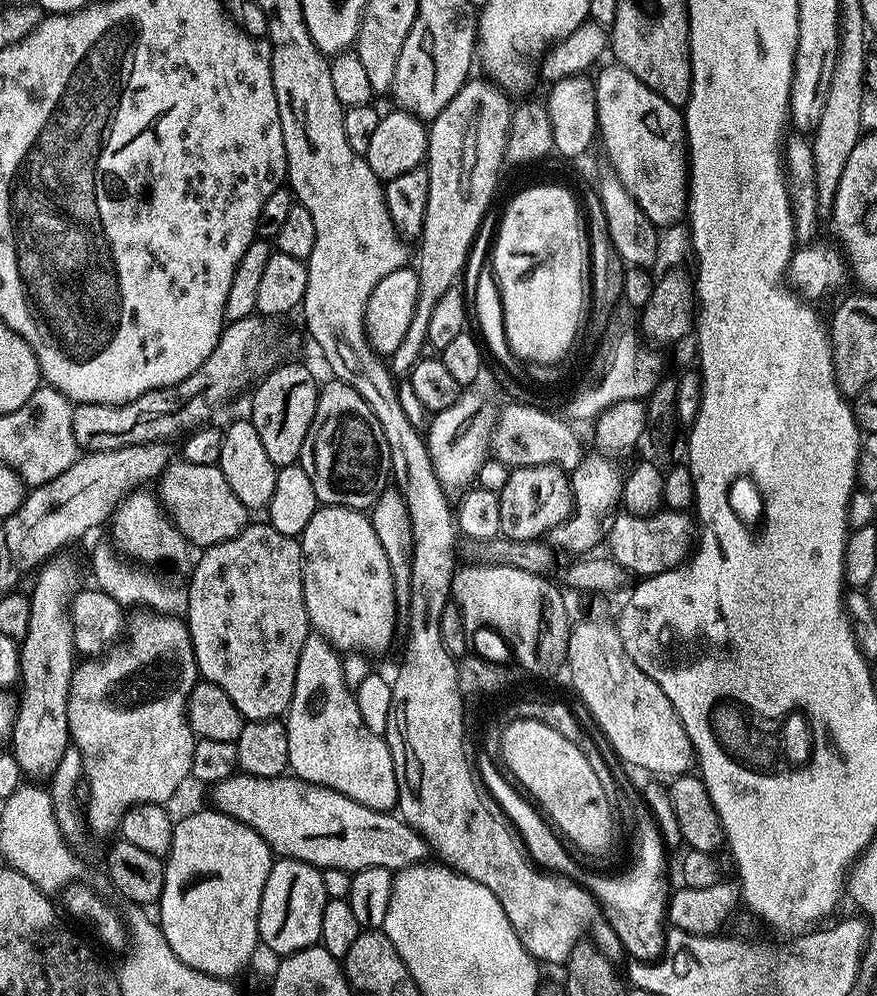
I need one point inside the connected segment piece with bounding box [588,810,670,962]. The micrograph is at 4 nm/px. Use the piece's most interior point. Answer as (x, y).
(636, 903)

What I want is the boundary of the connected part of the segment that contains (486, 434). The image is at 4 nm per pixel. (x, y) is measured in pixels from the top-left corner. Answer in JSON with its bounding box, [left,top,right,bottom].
[426,390,494,493]

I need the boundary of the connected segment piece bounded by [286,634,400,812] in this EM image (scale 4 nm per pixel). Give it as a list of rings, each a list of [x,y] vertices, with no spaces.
[[[309,634],[298,658],[294,694],[286,713],[288,767],[308,784],[334,790],[370,810],[392,812],[400,798],[394,758],[384,736],[374,734],[358,714],[358,702],[344,681],[342,656],[323,636]]]

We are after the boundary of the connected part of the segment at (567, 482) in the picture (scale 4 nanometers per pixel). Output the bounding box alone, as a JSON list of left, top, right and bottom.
[498,464,572,540]

